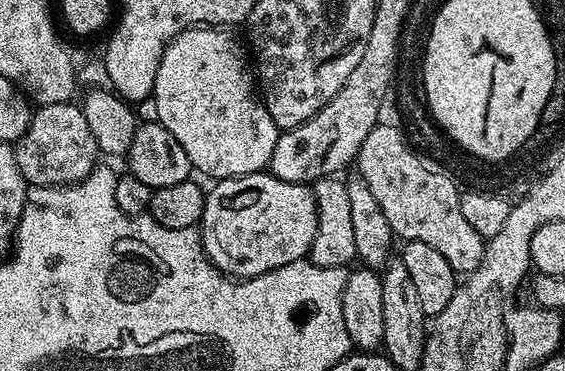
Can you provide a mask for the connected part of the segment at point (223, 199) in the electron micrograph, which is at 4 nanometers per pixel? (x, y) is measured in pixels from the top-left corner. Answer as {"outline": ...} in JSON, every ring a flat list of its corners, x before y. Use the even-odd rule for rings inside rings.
{"outline":[[269,172,220,178,203,200,203,250,216,268,236,280,256,278,273,268,304,261,317,232,317,212,310,185,277,180]]}

